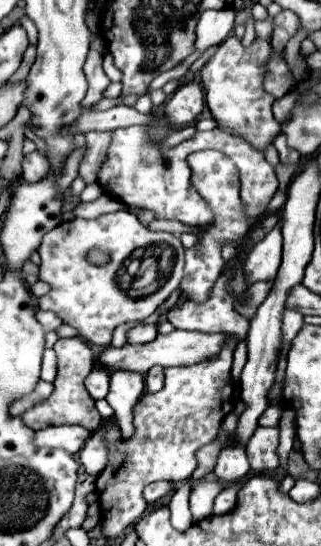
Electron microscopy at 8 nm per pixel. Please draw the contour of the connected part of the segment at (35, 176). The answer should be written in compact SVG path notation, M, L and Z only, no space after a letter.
M27 153L23 159L23 179L29 183L41 181L49 173L49 161L43 153Z

